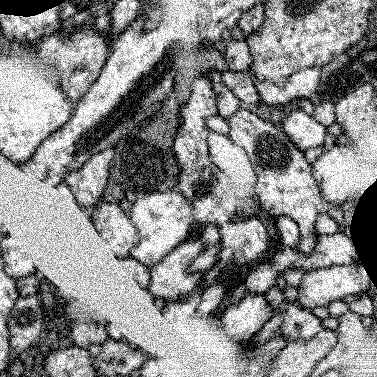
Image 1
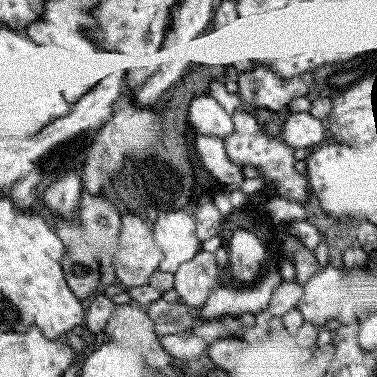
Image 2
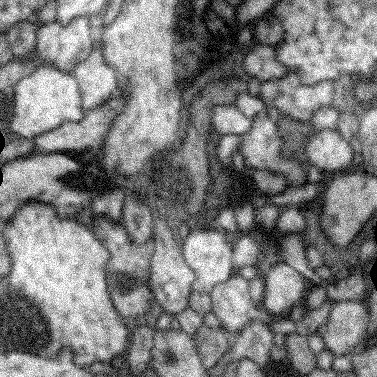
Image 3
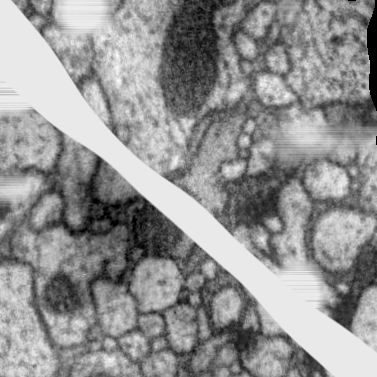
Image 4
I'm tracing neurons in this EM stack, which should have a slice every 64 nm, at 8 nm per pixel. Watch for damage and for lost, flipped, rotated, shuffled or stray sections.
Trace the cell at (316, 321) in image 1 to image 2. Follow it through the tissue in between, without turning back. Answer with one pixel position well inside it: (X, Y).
(306, 337)

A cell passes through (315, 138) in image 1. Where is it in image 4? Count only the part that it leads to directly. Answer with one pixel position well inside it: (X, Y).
(325, 181)

